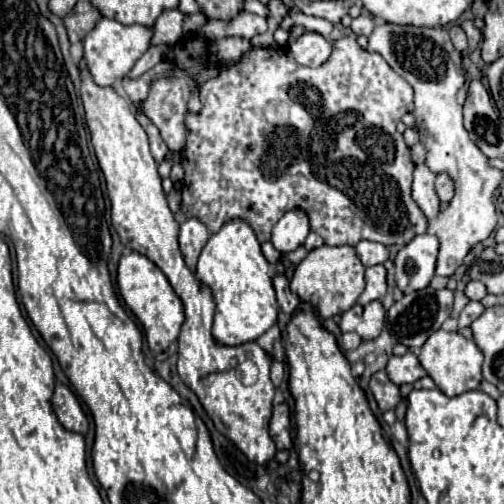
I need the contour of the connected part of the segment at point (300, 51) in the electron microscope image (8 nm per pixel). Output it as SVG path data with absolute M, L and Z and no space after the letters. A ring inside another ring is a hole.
M303 33L291 45L291 53L293 53L295 61L301 65L307 65L307 67L321 67L329 59L331 51L333 51L331 43L325 37L321 37L319 33Z

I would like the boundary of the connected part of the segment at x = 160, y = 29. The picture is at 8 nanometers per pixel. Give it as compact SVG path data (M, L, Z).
M179 9L173 11L165 11L157 23L153 25L153 37L151 37L151 45L173 45L183 37L183 21L185 21L185 13L181 13Z

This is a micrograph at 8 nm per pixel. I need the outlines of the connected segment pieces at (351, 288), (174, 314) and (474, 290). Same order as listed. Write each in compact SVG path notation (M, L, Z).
M323 245L309 251L309 255L295 267L291 277L291 291L297 293L303 303L313 305L319 319L331 319L333 315L341 315L357 303L357 297L365 289L363 271L365 267L351 245Z
M131 251L131 253L125 253L119 261L117 285L119 285L119 293L125 299L127 307L143 323L149 349L153 353L167 351L179 337L181 325L185 321L185 309L177 293L173 291L171 283L163 275L163 271L153 261L149 261L145 255Z
M469 281L465 287L465 295L471 301L481 301L485 297L485 285L481 281Z

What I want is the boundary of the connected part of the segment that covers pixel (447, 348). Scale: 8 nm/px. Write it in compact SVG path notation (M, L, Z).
M443 329L435 331L421 347L419 361L421 361L423 369L427 371L427 375L435 381L435 385L449 397L479 389L479 385L483 381L483 375L481 375L483 353L471 339L465 339L463 335L459 335L455 331L451 331L451 333L443 331Z

